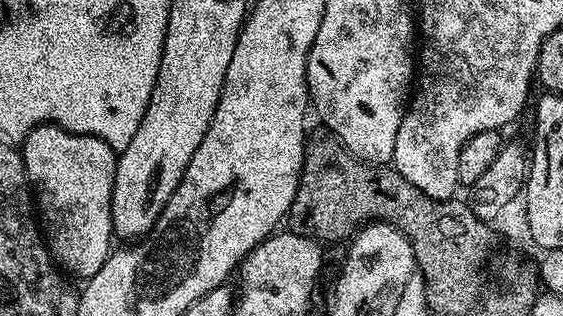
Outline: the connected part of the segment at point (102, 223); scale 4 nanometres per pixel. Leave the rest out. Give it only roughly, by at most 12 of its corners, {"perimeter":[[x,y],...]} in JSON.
{"perimeter":[[34,126],[20,143],[51,258],[79,280],[112,253],[118,154]]}

